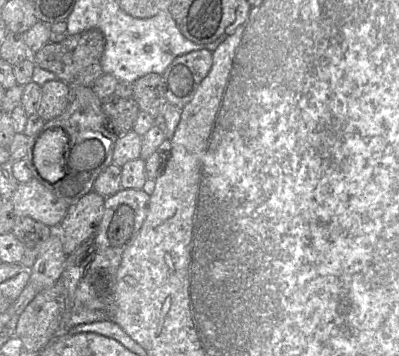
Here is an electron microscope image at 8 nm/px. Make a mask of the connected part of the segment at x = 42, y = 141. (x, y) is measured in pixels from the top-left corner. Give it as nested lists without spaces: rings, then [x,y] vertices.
[[[52,128],[30,138],[35,138],[32,156],[36,171],[49,180],[63,177],[63,155],[68,142],[65,131]]]

